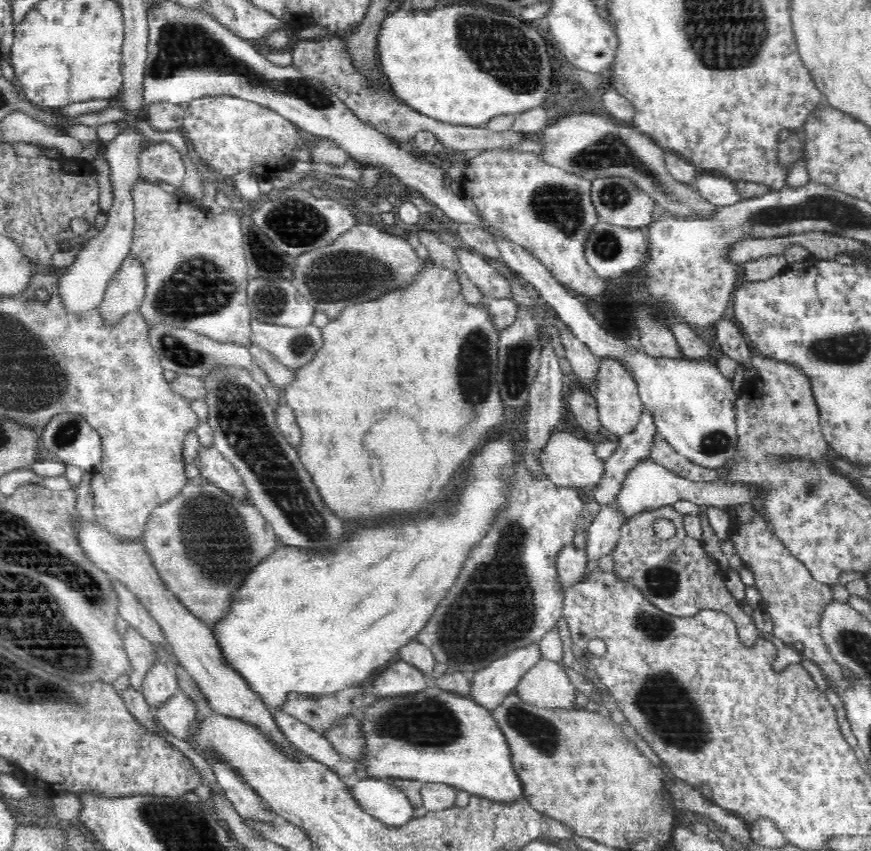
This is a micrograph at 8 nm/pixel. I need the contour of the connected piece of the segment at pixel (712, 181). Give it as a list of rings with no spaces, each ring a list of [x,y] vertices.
[[[707,173],[698,177],[697,191],[708,202],[719,207],[734,206],[743,199],[734,182]]]

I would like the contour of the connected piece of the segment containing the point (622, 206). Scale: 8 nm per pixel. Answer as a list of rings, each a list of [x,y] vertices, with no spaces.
[[[599,177],[592,183],[591,195],[600,220],[613,227],[644,229],[655,219],[654,202],[632,181]]]

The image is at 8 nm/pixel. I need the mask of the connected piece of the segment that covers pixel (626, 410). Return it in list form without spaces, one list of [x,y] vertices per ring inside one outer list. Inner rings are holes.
[[[602,357],[599,371],[596,380],[596,390],[592,393],[597,404],[599,412],[599,422],[601,426],[609,431],[609,434],[623,437],[636,429],[640,423],[641,416],[645,411],[643,402],[640,400],[639,392],[637,391],[637,382],[635,381],[634,371],[628,362],[622,357]]]

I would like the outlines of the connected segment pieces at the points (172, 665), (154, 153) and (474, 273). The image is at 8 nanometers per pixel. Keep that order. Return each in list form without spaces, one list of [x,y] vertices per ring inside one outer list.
[[[166,641],[152,643],[153,660],[141,684],[140,692],[147,703],[156,707],[158,702],[172,696],[179,689],[182,666]]]
[[[169,143],[154,144],[143,149],[140,164],[141,178],[145,182],[162,180],[179,188],[186,174],[182,154]]]
[[[456,248],[460,264],[476,287],[492,300],[514,300],[514,286],[482,255]]]

